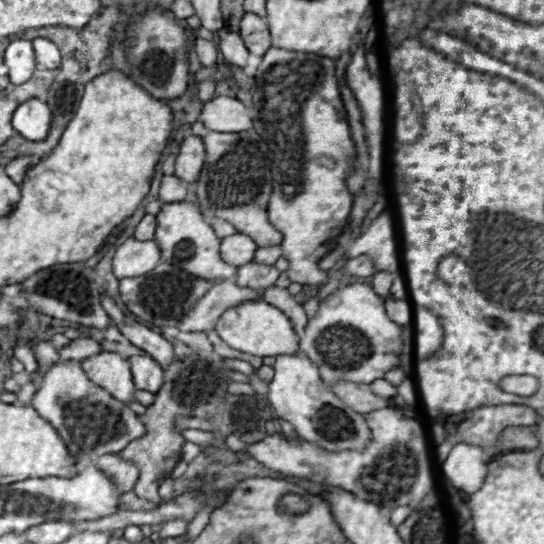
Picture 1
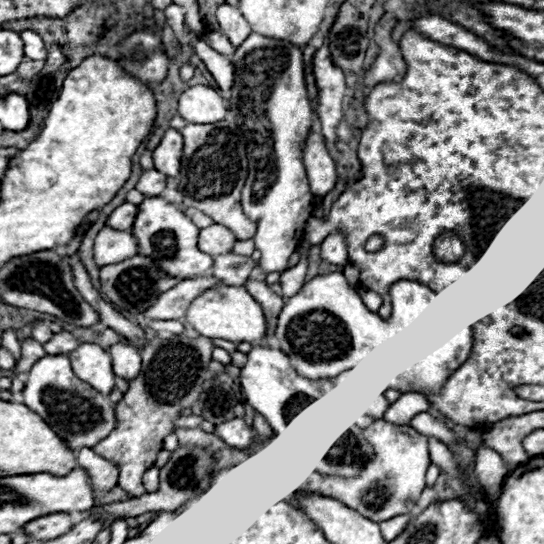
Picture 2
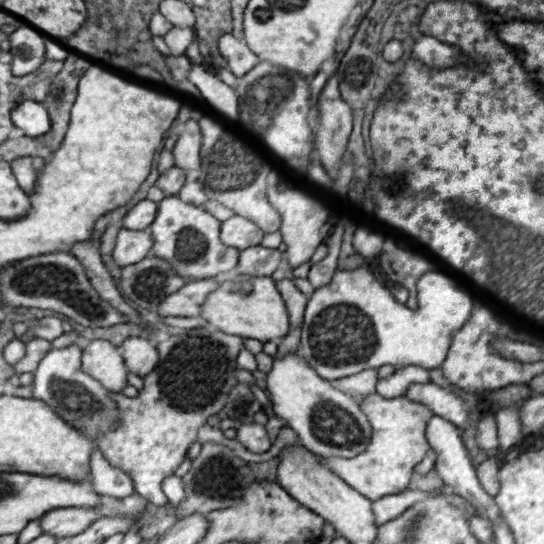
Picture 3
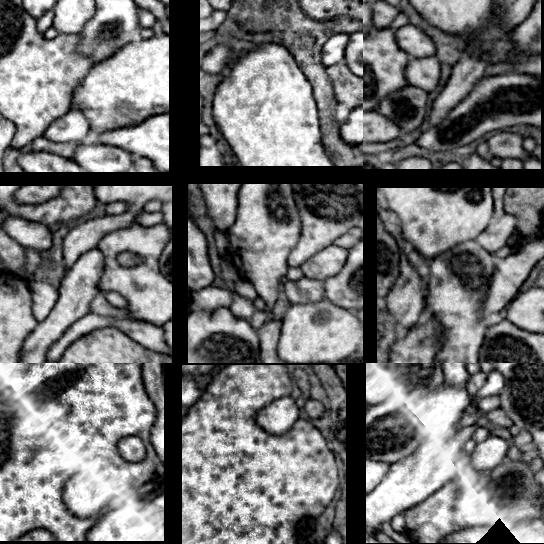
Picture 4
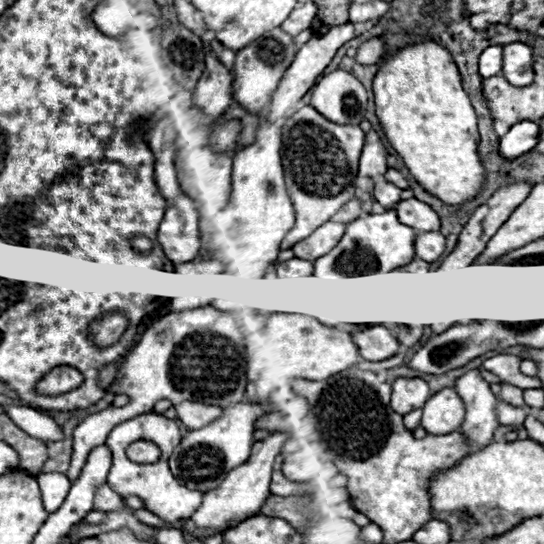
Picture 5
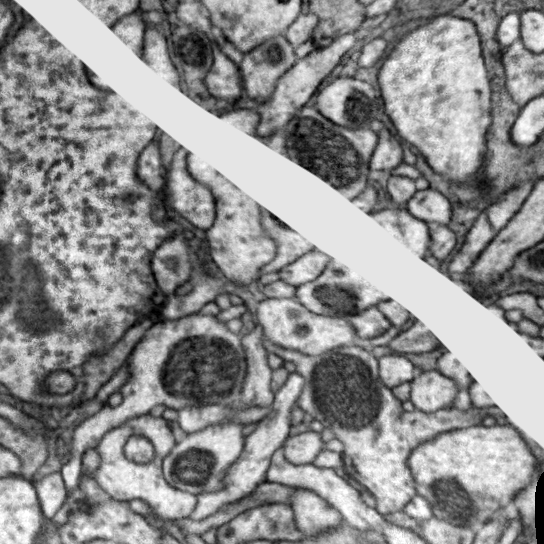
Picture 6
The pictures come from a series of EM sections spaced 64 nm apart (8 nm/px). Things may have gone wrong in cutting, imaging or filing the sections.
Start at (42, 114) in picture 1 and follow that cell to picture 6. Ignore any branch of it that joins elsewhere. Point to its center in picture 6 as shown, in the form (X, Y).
(534, 120)

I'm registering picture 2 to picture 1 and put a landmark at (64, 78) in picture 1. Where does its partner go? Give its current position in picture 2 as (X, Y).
(46, 69)

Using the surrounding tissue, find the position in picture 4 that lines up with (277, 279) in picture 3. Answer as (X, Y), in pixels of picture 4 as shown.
(288, 309)

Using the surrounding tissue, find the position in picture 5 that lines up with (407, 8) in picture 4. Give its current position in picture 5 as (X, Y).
(410, 185)

